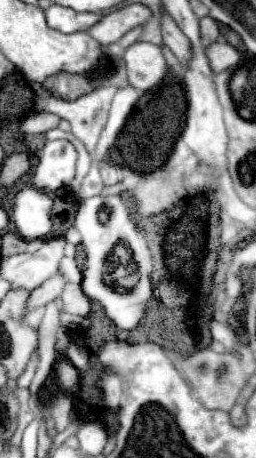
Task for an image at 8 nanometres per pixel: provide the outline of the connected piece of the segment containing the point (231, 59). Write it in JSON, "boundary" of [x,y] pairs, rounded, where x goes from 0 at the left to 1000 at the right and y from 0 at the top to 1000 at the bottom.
{"boundary":[[[883,90],[828,94],[805,107],[805,124],[820,133],[828,159],[867,159],[867,155],[883,155],[898,146],[922,146],[938,138],[938,116],[906,98],[891,98]]]}

